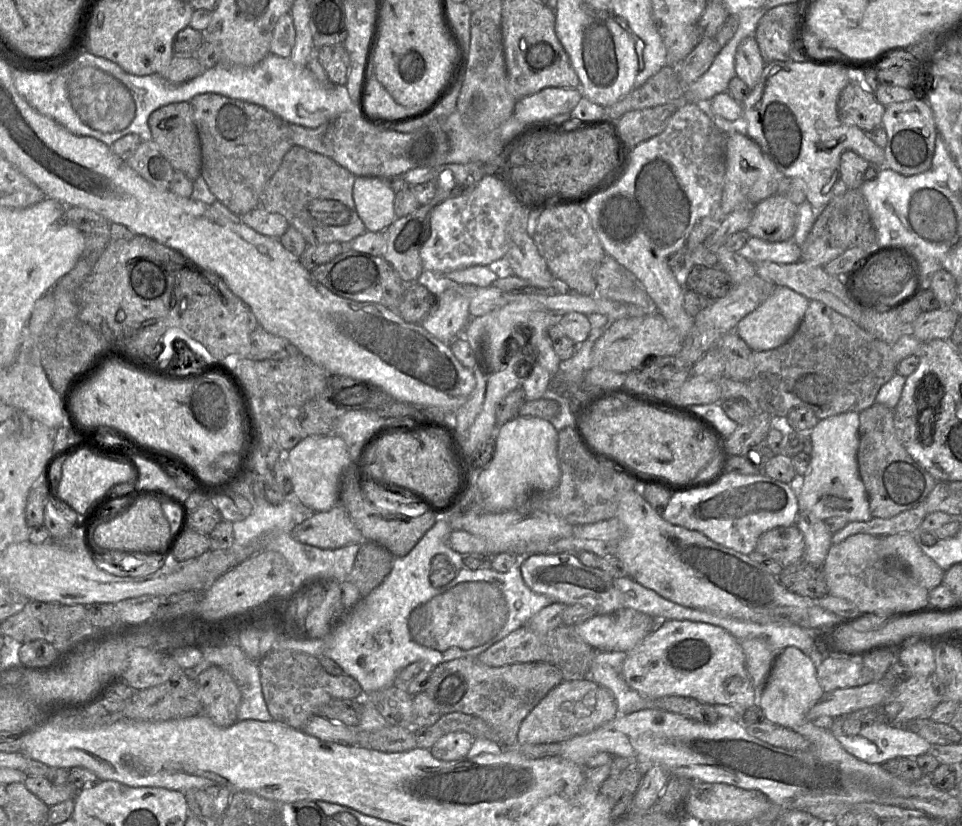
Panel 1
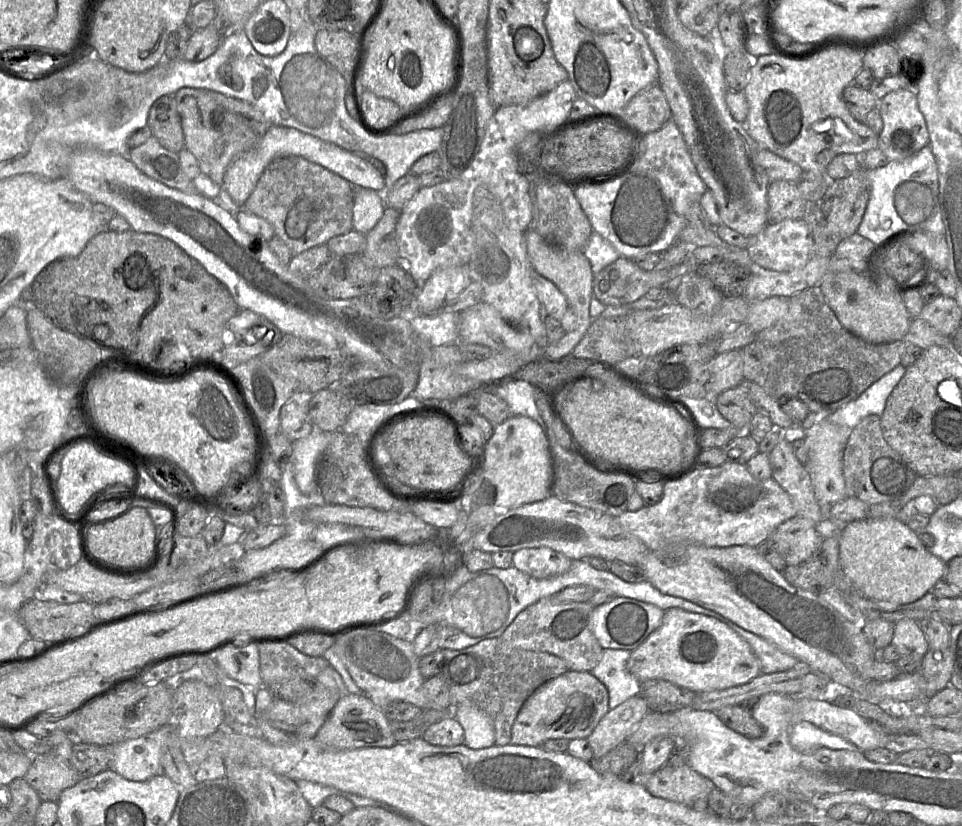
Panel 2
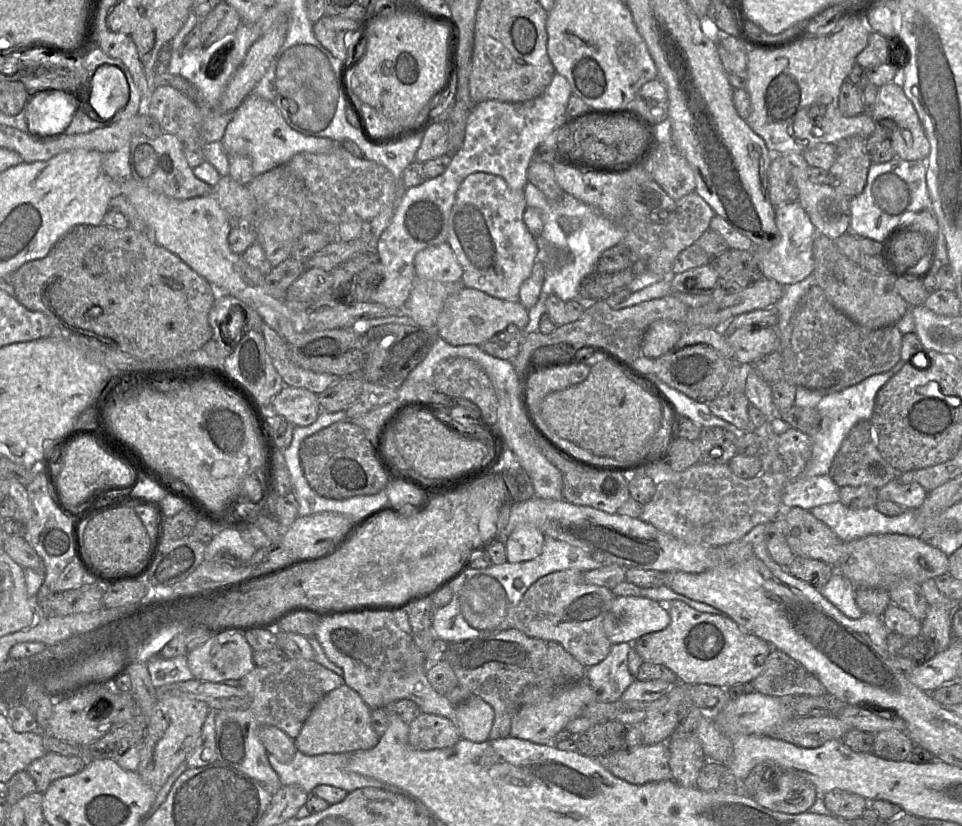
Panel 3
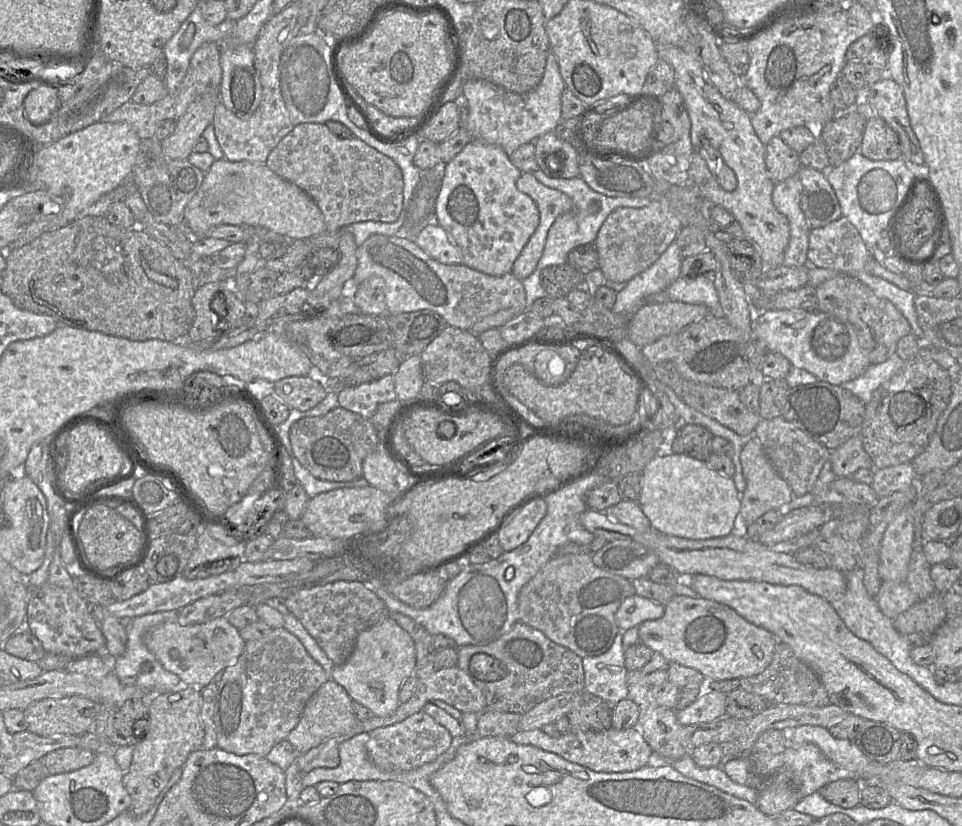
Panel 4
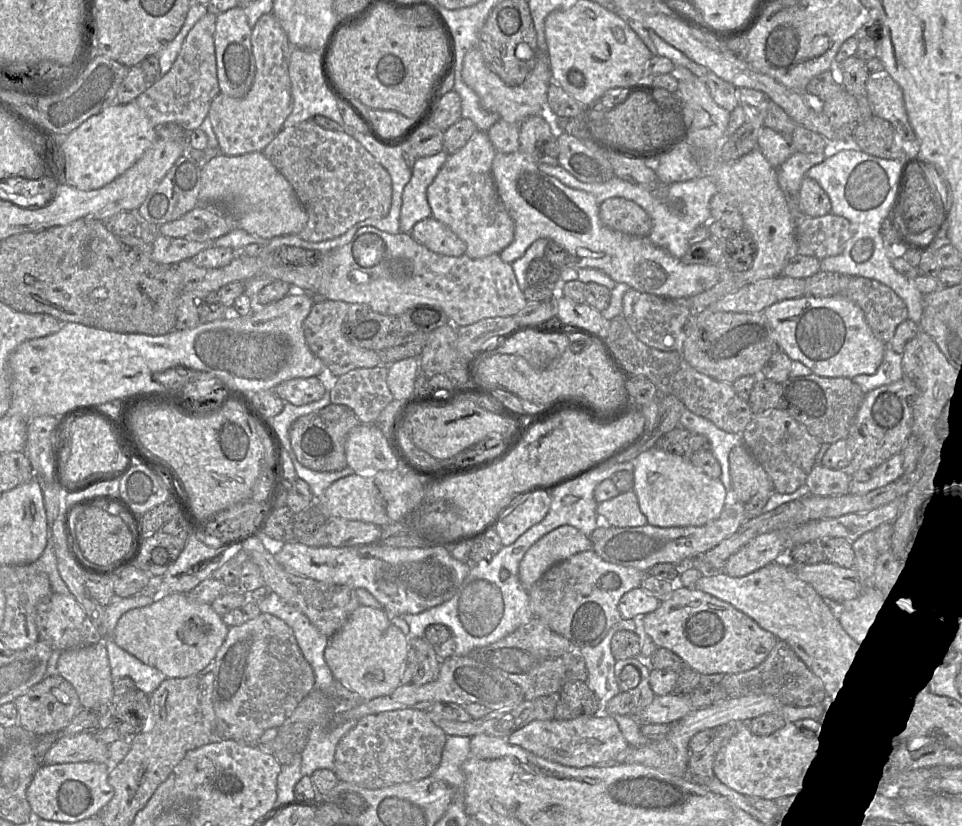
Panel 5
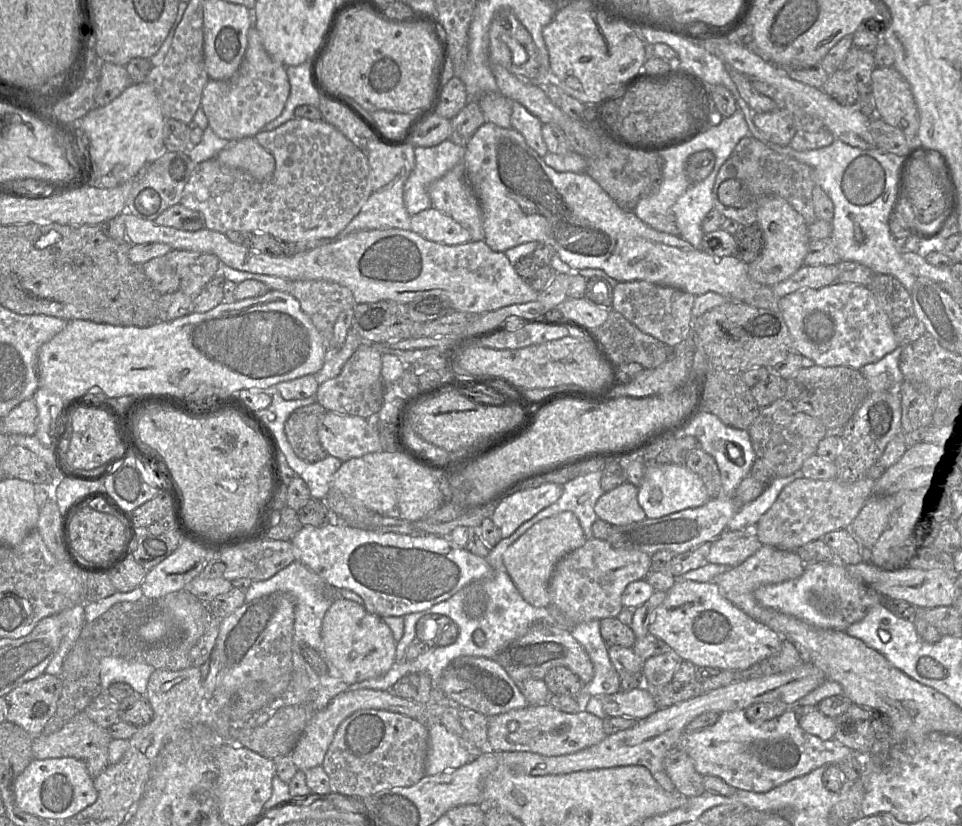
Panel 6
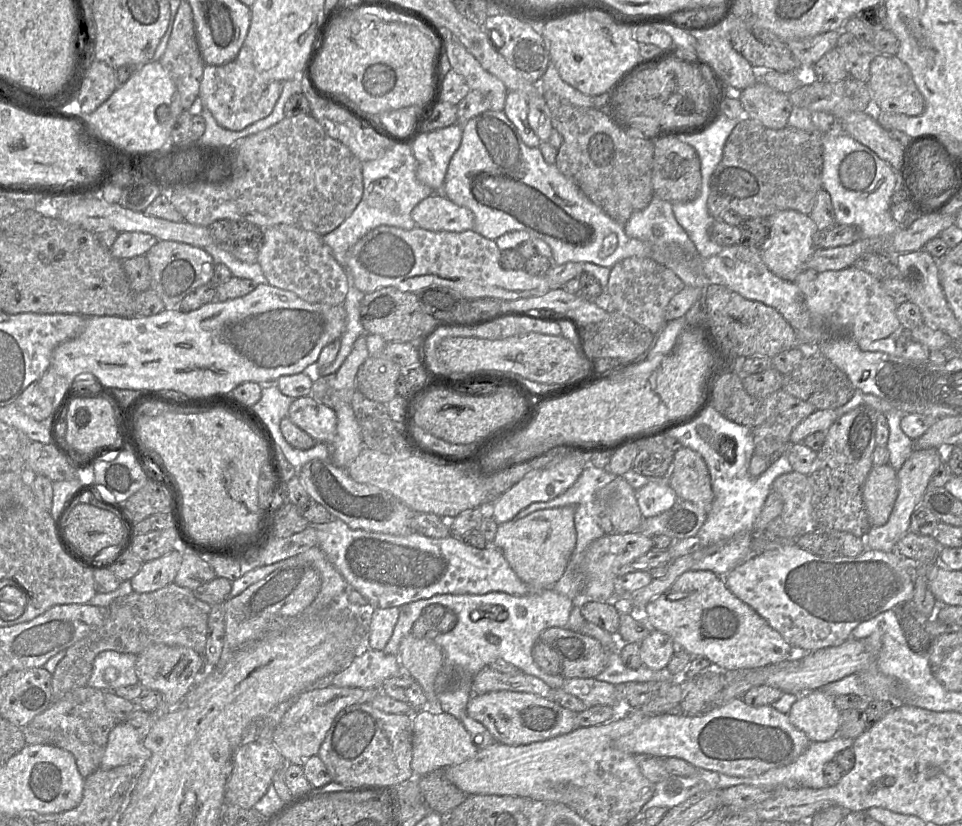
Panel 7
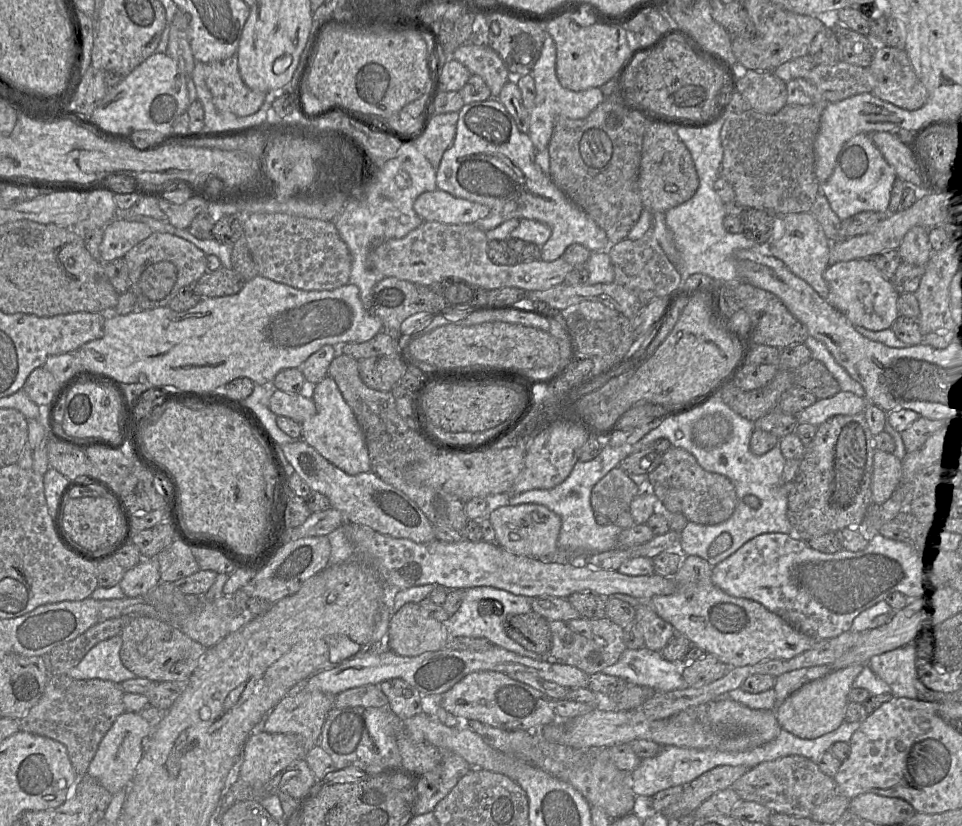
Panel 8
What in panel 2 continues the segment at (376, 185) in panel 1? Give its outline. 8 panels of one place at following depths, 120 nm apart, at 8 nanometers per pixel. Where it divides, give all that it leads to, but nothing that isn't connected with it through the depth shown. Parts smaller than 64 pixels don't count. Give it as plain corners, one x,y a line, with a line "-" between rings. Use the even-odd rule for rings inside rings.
354,189
353,230
367,234
382,218
386,209
382,192
367,189

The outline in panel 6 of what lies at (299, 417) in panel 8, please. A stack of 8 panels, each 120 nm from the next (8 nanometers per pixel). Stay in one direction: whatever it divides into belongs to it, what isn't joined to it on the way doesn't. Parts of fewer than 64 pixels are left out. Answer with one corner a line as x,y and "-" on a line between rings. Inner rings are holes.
327,411
318,426
318,438
328,455
342,462
381,452
378,413
367,419

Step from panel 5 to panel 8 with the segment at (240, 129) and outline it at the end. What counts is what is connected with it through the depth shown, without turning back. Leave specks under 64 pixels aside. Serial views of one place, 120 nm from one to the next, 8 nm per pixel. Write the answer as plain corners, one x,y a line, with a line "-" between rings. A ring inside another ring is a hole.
236,54
205,64
206,84
220,113
244,117
261,108
266,93
252,90
244,83
239,73

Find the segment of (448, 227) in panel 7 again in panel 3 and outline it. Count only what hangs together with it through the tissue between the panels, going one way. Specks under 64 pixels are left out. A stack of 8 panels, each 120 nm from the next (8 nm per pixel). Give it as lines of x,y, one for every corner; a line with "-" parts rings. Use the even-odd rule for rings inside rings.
448,242
418,252
414,265
417,278
443,283
462,281
463,268

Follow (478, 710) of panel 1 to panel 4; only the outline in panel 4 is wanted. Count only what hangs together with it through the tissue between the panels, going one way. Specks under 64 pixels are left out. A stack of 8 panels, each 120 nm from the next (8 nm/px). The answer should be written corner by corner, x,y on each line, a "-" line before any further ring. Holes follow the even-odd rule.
523,622
488,644
457,648
457,654
457,666
482,691
487,710
524,713
548,698
584,690
582,658

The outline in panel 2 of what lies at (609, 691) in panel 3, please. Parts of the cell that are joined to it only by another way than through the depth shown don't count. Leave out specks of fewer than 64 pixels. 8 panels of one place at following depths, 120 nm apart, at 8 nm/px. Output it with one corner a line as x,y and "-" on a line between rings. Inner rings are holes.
603,649
600,661
590,671
606,686
610,709
641,694
641,682
627,669
630,656
629,650

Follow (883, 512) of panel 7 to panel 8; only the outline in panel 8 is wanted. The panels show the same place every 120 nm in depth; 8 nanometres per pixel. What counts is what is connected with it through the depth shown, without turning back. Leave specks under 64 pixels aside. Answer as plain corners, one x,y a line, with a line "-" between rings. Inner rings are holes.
875,450
871,479
871,503
886,502
900,485
902,462
893,453

